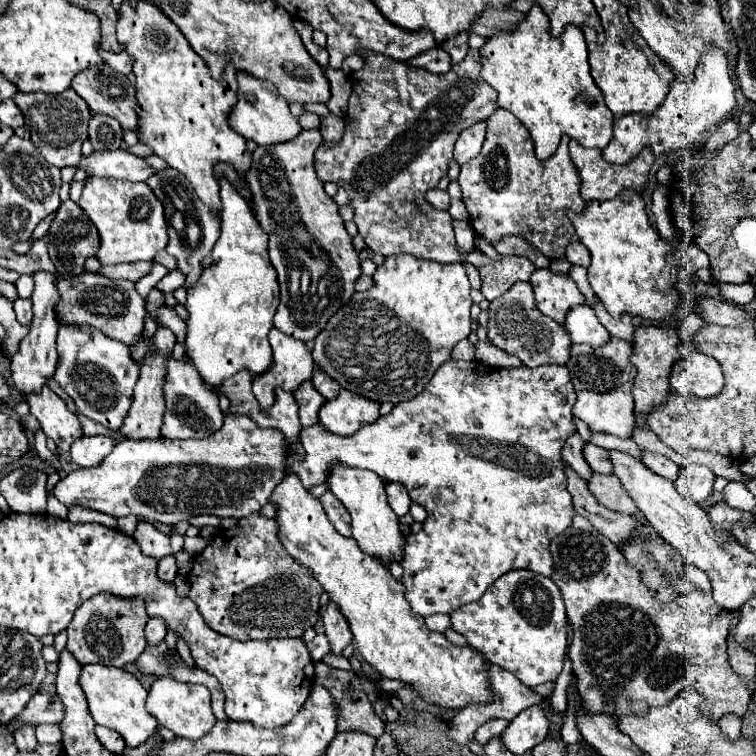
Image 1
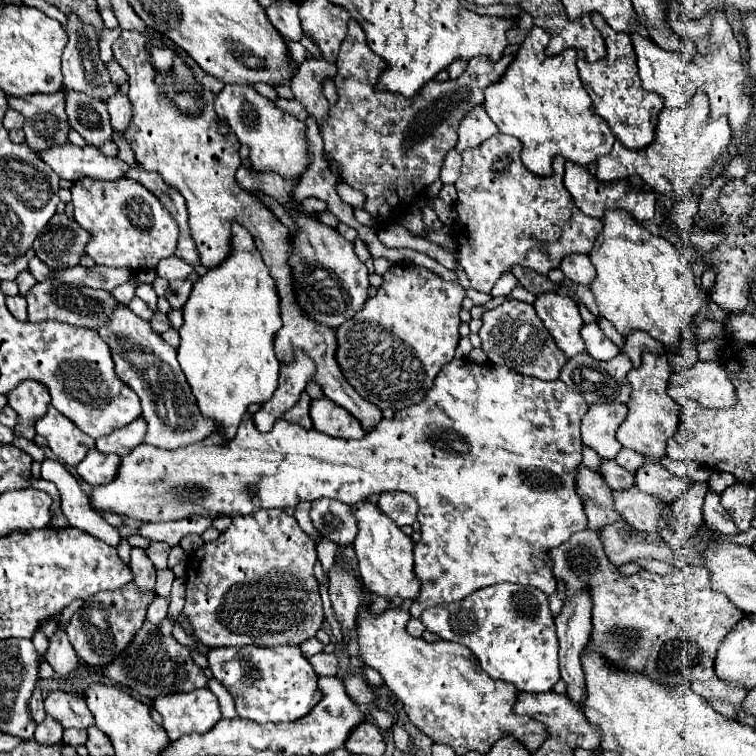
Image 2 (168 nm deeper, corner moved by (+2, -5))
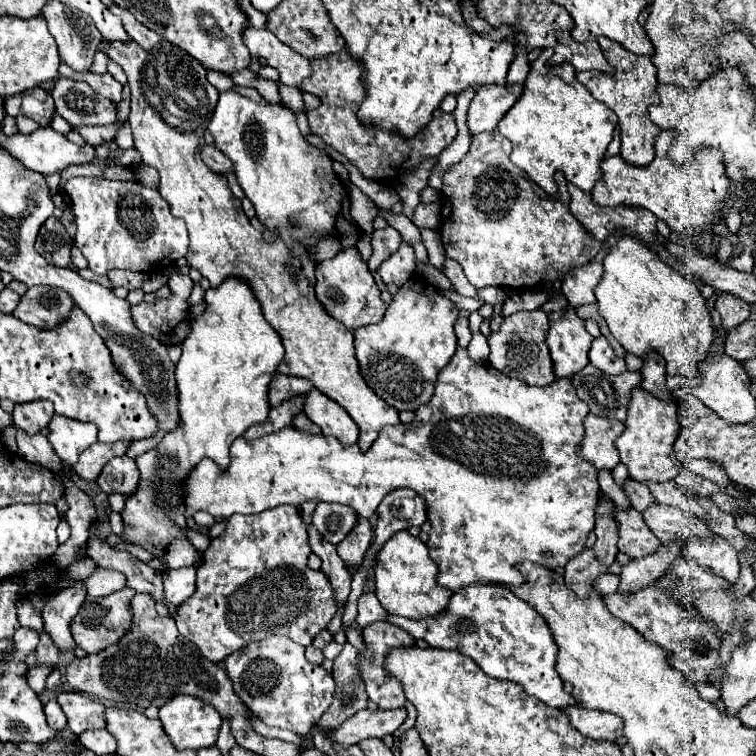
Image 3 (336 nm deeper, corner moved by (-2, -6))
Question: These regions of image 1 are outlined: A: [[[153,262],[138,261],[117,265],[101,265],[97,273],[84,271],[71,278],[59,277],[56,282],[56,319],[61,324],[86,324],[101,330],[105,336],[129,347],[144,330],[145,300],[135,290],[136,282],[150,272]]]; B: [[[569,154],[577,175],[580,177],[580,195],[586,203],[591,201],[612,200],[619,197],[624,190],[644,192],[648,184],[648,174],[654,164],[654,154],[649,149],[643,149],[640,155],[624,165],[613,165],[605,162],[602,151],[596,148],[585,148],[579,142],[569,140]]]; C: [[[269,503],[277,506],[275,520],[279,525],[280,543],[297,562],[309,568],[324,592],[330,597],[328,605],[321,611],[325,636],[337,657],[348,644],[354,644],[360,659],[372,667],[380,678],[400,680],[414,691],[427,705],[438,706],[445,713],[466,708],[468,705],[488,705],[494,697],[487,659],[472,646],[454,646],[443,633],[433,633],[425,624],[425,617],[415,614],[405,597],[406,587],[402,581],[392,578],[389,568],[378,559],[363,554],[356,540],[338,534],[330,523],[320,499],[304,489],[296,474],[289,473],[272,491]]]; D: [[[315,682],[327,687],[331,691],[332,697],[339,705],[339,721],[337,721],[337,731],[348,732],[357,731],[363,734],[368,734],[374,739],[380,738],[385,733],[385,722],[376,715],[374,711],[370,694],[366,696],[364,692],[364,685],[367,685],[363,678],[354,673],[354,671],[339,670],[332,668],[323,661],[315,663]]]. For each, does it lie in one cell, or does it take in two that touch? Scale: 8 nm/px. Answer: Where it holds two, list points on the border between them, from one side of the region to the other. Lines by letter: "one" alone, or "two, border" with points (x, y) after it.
A: two, border (97, 273), (111, 279), (122, 278), (132, 282)
B: one
C: two, border (330, 601), (337, 606), (347, 621), (353, 643)
D: one

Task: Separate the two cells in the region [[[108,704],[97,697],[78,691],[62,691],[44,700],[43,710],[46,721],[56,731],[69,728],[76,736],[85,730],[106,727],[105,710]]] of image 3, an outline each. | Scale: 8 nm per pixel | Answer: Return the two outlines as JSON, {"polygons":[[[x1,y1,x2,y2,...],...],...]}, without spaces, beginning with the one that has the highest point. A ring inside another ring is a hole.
{"polygons":[[[73,690,62,691,56,697,66,716,67,728,76,736,82,735,85,730,106,727,105,710,108,704,97,697]],[[50,695,47,700,44,700,43,710,46,721,51,728,56,729,56,731,61,731,67,727,66,716,64,715,59,702,57,702,56,696]]]}

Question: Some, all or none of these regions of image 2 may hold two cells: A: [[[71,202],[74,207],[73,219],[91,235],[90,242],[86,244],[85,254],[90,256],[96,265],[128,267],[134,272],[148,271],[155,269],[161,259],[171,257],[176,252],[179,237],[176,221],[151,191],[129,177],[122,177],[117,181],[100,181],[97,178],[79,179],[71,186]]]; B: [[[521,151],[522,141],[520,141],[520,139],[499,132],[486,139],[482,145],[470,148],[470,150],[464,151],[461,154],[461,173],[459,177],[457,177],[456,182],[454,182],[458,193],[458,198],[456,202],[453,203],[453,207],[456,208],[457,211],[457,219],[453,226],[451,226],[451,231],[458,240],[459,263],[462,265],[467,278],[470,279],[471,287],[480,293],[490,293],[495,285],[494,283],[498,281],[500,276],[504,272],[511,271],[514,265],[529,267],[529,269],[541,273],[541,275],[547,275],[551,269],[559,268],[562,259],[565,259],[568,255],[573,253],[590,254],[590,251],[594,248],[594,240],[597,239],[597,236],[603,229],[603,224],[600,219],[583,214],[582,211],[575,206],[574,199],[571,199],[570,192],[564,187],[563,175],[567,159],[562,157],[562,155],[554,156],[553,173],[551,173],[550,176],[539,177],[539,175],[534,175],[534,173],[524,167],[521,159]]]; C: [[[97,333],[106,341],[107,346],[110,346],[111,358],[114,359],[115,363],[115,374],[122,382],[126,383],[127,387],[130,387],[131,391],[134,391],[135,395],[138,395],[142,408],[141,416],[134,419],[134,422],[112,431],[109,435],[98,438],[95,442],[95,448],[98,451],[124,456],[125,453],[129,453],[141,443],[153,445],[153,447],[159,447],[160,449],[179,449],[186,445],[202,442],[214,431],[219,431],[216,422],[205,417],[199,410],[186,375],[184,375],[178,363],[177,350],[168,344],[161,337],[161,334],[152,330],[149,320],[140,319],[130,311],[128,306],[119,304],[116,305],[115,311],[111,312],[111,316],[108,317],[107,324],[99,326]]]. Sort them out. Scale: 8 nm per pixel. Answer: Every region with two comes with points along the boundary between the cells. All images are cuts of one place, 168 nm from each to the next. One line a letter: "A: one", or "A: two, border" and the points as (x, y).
A: one
B: one
C: two, border (141, 416), (146, 423), (144, 442)

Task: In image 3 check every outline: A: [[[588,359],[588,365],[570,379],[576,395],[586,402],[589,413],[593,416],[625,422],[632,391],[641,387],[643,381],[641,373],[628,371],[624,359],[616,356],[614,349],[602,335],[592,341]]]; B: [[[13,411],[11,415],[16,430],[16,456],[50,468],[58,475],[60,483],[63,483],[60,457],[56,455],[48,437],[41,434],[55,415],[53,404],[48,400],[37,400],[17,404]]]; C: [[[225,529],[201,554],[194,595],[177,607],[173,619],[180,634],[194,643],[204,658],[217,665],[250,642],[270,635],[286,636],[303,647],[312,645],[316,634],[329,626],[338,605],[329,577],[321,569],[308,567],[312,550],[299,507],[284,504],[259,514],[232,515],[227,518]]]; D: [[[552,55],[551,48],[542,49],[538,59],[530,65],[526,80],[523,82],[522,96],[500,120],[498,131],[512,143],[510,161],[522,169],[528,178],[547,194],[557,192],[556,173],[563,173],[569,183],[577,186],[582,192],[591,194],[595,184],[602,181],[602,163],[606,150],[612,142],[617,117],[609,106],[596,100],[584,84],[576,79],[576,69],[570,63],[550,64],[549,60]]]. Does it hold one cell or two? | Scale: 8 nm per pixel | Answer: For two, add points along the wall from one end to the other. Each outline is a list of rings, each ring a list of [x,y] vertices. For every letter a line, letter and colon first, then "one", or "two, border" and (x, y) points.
A: two, border (588, 363), (591, 363), (605, 373), (617, 374), (622, 370), (626, 370)
B: two, border (15, 427), (18, 426), (30, 434), (40, 433)
C: one
D: one

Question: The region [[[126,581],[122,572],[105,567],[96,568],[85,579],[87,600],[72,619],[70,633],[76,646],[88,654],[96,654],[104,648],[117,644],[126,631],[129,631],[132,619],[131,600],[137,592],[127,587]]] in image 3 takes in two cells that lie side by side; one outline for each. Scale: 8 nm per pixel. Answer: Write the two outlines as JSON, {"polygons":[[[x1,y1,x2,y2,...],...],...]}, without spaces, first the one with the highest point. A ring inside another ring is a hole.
{"polygons":[[[99,567,85,579,87,597,102,597,126,588,126,578,122,572,111,568]],[[130,587,117,590,102,597,87,597,70,624,70,633,74,643,88,654,96,654,117,644,118,640,129,631,132,609,131,600,137,592]]]}

